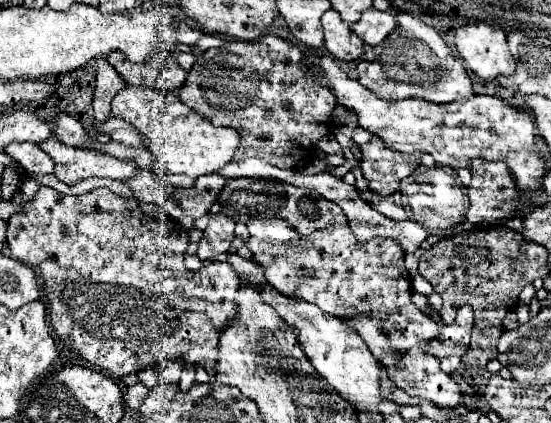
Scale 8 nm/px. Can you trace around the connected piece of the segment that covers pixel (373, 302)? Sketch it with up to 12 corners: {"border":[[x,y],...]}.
{"border":[[248,220],[270,286],[334,316],[382,312],[406,352],[440,326],[394,238]]}

